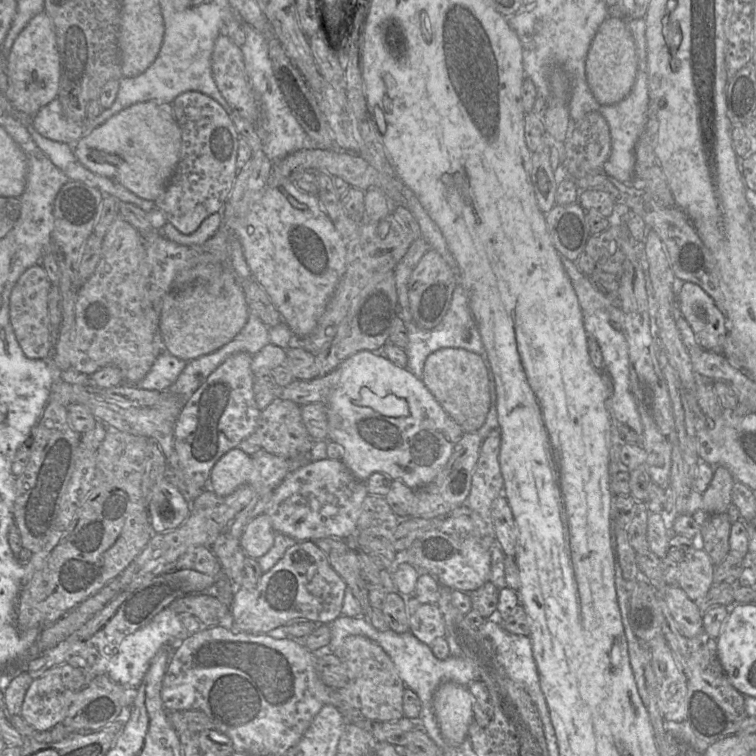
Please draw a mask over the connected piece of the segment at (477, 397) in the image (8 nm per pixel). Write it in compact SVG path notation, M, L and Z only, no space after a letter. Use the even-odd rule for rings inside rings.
M463 348L439 349L427 357L421 379L465 433L476 432L484 424L490 408L490 387L487 367L479 354Z

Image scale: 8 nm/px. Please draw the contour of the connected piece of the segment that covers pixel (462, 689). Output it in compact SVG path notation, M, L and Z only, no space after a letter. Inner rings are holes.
M445 682L436 690L433 708L442 736L452 749L458 748L468 738L469 727L474 721L473 705L475 697L465 686L454 682Z

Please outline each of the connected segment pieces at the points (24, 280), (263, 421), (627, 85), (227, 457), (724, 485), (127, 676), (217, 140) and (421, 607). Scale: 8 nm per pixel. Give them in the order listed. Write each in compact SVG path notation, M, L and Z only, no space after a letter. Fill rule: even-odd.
M36 264L28 268L14 285L9 301L9 318L16 339L30 359L44 359L53 351L53 337L50 332L48 294L52 283L45 269Z
M277 396L260 412L255 435L264 451L285 458L307 454L313 440L301 416L301 406Z
M609 16L599 26L588 50L585 62L586 80L600 105L613 105L631 92L637 73L634 38L625 18Z
M240 448L231 449L211 469L208 488L222 497L233 493L247 481L251 463L251 456Z
M713 466L714 477L702 494L701 510L708 515L725 514L732 504L735 479L725 466Z
M168 606L155 615L147 625L125 637L109 662L106 675L120 685L136 690L160 648L165 645L175 647L181 640L190 636L189 632L181 624L179 616Z
M184 92L178 95L171 105L181 130L180 158L170 182L154 204L164 213L167 221L182 234L191 234L207 217L220 213L223 208L238 173L236 159L240 136L222 106L201 92Z
M416 597L407 601L410 631L424 644L431 646L440 637L445 637L445 621L437 604L421 603Z

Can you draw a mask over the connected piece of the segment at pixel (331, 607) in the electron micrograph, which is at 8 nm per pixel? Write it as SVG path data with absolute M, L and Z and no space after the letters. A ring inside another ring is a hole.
M299 541L286 550L283 557L269 571L262 574L251 589L236 587L229 605L232 629L250 634L267 634L294 620L309 620L317 625L329 624L341 615L347 584L331 567L325 553L314 541Z

